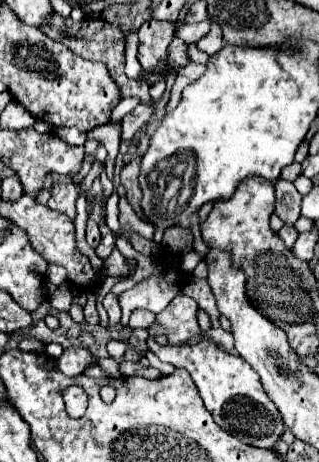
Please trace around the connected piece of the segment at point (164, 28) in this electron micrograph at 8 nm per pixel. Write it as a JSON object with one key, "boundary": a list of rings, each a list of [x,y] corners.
{"boundary":[[[149,20],[139,28],[139,62],[143,70],[163,70],[167,46],[173,38],[173,22]]]}

